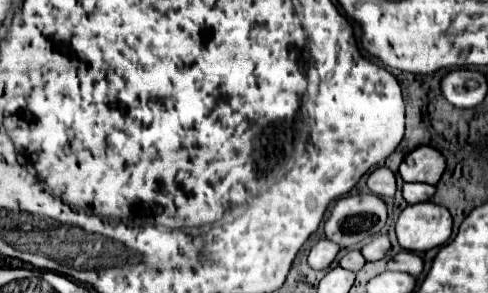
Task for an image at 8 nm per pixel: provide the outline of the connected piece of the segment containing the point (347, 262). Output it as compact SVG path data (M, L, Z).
M347 250L339 260L341 268L353 270L353 272L359 272L363 268L363 264L365 264L365 258L363 258L363 254L359 250Z

